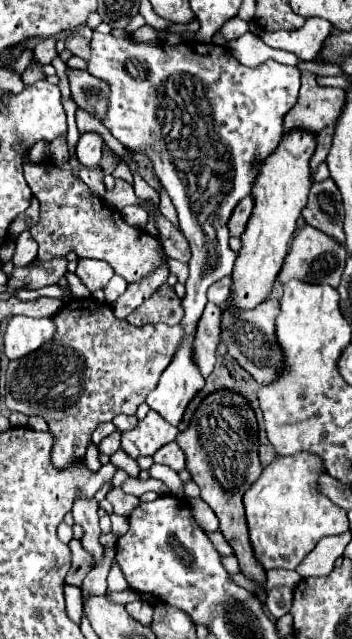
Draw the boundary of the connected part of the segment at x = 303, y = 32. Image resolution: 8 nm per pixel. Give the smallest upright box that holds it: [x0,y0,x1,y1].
[259,17,331,61]

